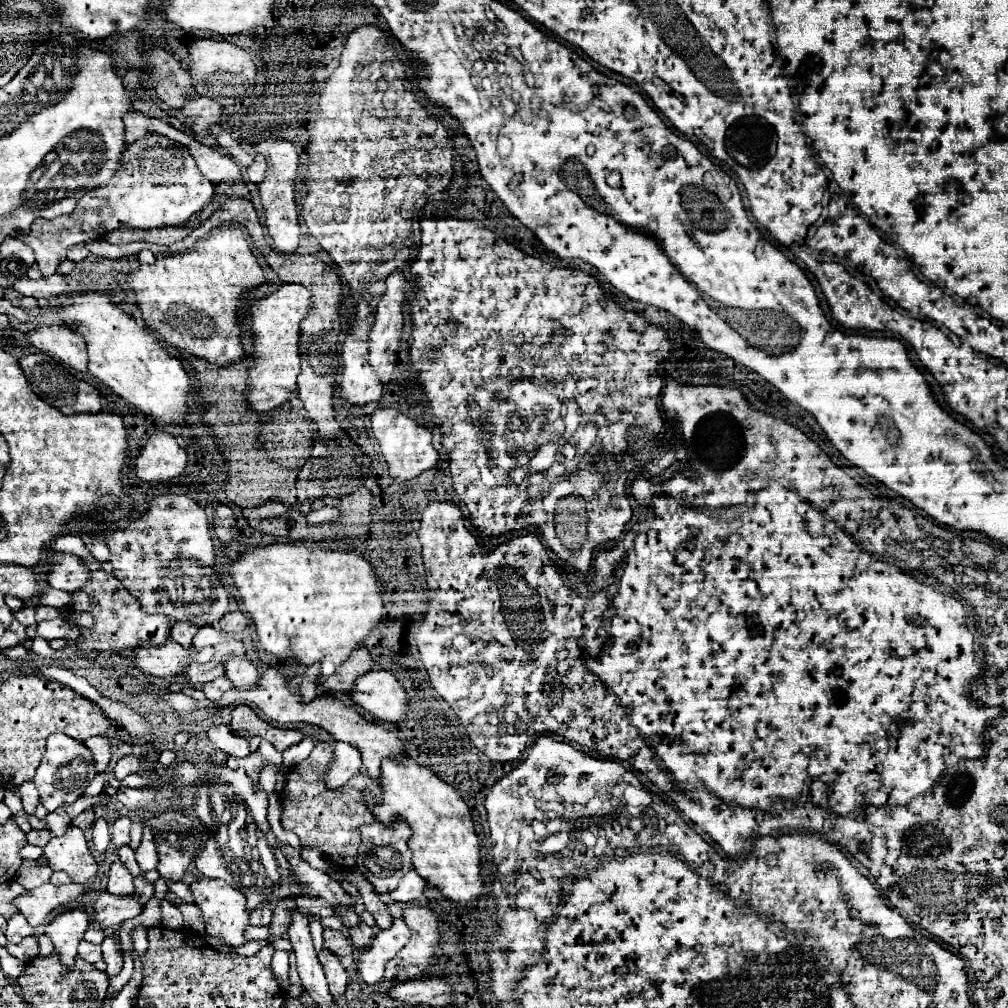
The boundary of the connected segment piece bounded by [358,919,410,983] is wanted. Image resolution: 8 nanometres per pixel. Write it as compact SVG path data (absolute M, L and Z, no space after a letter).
M396 919L390 929L380 931L368 949L358 957L358 971L362 975L362 981L376 983L382 979L382 973L386 969L386 963L396 957L396 953L408 943L410 931L404 919Z

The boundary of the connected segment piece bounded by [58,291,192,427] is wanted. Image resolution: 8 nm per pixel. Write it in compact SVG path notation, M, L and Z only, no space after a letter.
M96 291L64 301L58 315L64 323L80 323L78 331L88 345L88 371L118 397L138 407L144 415L174 427L184 425L192 417L192 407L188 405L192 379L188 371L176 357L166 355L166 349L158 343L158 339L148 333L146 327L140 327L134 317L122 313Z

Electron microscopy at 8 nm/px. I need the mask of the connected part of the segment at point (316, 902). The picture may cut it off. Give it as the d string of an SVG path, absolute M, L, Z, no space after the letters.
M302 895L300 901L296 901L296 905L306 915L318 915L318 917L334 915L334 907L326 905L326 901L322 897L306 897L306 895Z

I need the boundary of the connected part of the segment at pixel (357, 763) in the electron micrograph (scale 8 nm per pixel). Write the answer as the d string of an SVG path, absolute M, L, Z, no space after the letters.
M334 743L334 761L330 763L330 769L326 773L326 787L338 789L342 787L350 777L360 773L362 759L360 751L356 747L350 747L350 743Z

